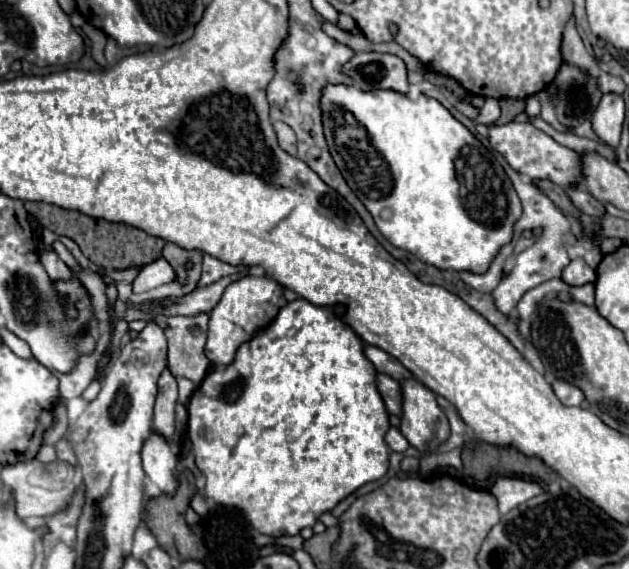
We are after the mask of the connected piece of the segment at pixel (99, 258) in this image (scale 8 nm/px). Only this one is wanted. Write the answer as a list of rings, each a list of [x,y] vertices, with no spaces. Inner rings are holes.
[[[26,203],[26,211],[32,213],[42,227],[58,233],[58,235],[66,235],[70,239],[74,239],[82,253],[96,263],[102,269],[126,269],[126,267],[134,267],[134,265],[148,265],[154,259],[160,257],[162,245],[164,241],[158,237],[150,237],[144,231],[130,227],[130,225],[122,225],[122,223],[110,223],[106,219],[94,219],[88,215],[82,215],[80,211],[68,211],[56,205],[48,205],[48,203]]]

